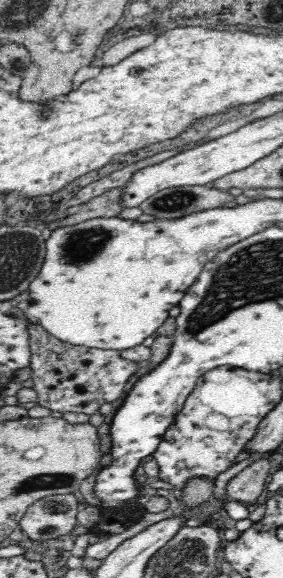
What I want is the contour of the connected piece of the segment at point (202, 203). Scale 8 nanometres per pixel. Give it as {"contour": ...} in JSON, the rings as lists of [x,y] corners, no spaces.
{"contour":[[[210,186],[179,187],[158,192],[140,205],[142,212],[154,220],[176,220],[201,210],[218,208],[234,200],[228,192],[212,189]]]}

